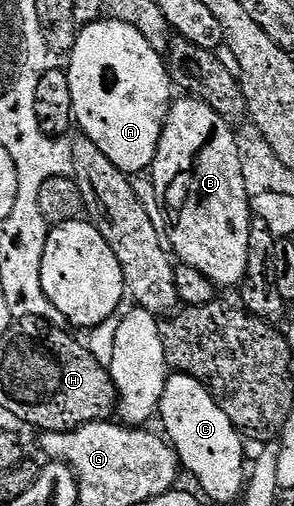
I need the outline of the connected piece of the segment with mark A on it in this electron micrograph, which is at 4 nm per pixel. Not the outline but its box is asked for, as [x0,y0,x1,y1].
[68,18,172,174]

